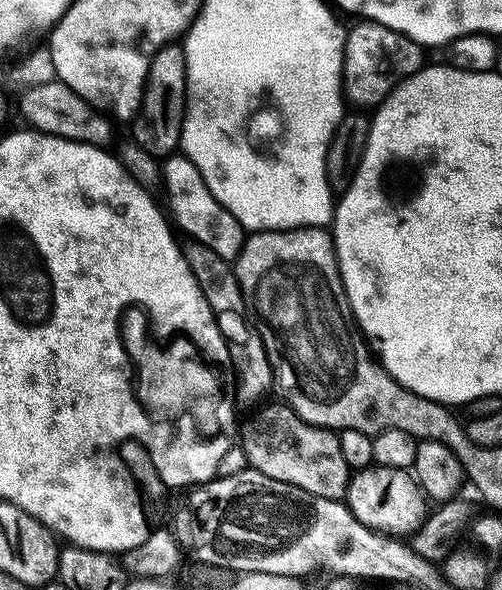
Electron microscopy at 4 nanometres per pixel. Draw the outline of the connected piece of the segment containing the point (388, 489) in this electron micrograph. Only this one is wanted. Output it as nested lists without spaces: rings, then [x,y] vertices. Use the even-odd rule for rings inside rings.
[[[364,467],[362,471],[353,471],[349,480],[349,494],[347,506],[349,512],[363,525],[367,525],[372,531],[380,531],[394,537],[409,537],[412,533],[420,532],[421,524],[427,518],[427,496],[422,491],[416,478],[406,469],[395,469],[394,467]]]

